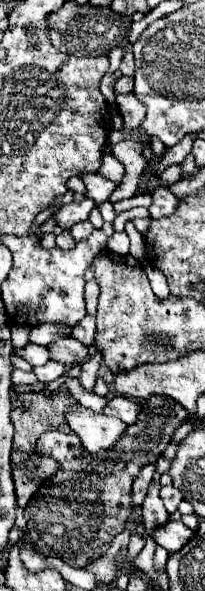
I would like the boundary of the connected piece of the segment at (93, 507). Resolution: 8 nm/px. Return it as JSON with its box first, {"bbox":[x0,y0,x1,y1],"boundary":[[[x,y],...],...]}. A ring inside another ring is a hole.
{"bbox":[24,396,188,568],"boundary":[[[150,396],[140,402],[138,422],[128,426],[124,438],[114,448],[100,454],[84,452],[76,434],[42,434],[36,452],[58,460],[62,472],[56,472],[40,486],[24,510],[32,542],[46,556],[60,556],[74,568],[84,568],[92,558],[104,554],[132,514],[132,482],[138,470],[162,454],[184,418],[188,418],[188,412],[178,402],[164,396]]]}

